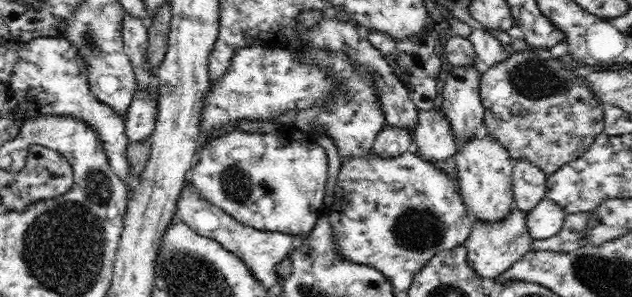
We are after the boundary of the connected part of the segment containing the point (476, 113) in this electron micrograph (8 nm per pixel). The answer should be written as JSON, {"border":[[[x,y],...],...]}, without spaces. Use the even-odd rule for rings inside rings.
{"border":[[[454,67],[443,86],[443,115],[451,123],[456,142],[461,146],[475,136],[475,130],[484,122],[480,80],[476,67]]]}

